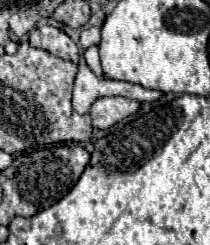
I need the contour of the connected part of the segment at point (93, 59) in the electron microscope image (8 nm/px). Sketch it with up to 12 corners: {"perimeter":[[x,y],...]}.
{"perimeter":[[98,46],[84,52],[87,65],[96,76],[104,76]]}

